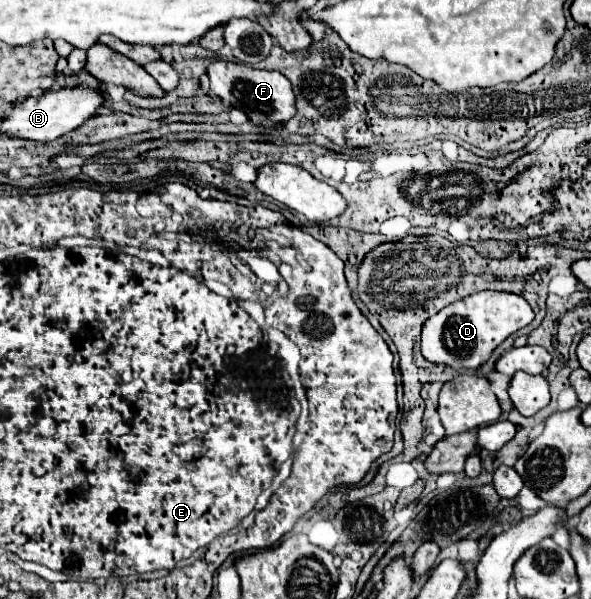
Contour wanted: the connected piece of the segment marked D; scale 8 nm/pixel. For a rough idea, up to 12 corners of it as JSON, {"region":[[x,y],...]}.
{"region":[[475,292],[423,324],[421,352],[479,368],[533,320],[513,292]]}

